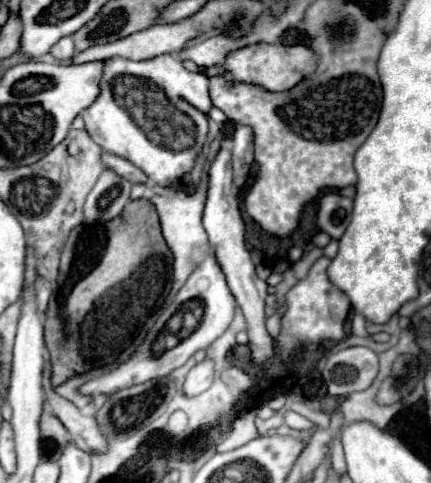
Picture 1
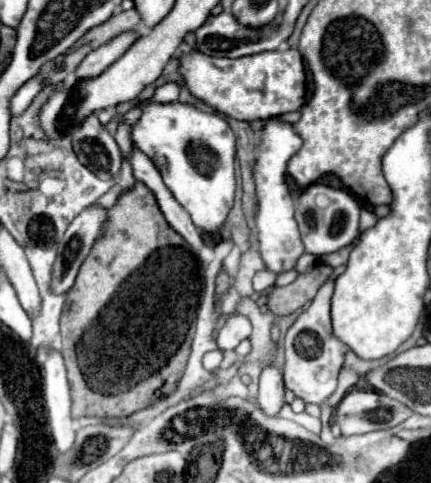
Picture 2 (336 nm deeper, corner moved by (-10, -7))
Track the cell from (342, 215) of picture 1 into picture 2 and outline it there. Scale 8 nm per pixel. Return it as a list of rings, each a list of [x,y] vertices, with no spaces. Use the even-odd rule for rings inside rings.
[[[317,183],[309,185],[301,193],[295,209],[295,219],[299,223],[305,251],[311,255],[325,255],[351,245],[359,237],[359,213],[361,207],[357,199],[347,191],[333,189],[327,185],[317,185]]]

